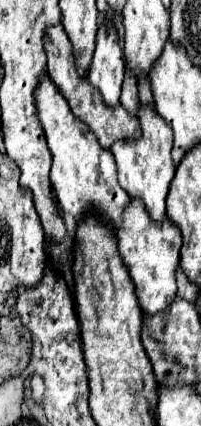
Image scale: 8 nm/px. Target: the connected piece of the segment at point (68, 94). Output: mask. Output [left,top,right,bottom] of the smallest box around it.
[43,25,139,149]

